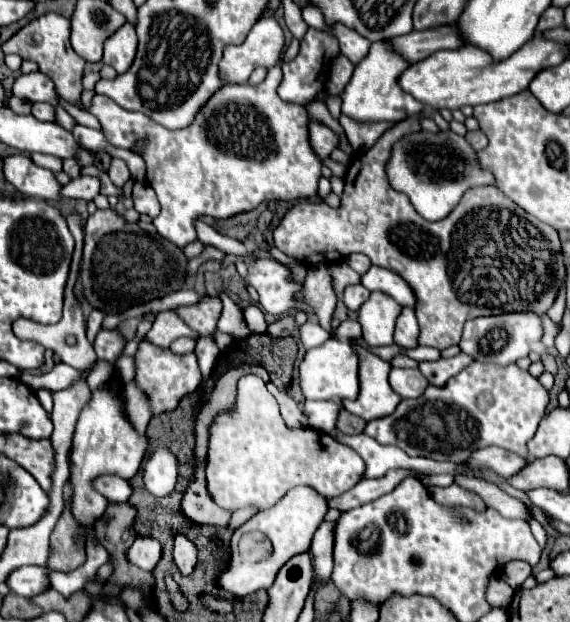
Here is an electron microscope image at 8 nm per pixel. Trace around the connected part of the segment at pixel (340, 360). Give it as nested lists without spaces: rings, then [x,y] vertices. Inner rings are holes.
[[[329,338],[317,348],[311,348],[299,364],[299,386],[305,400],[355,400],[359,392],[357,354],[349,342]]]

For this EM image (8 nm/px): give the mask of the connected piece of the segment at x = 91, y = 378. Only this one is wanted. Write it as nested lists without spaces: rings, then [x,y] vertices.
[[[97,360],[95,368],[87,377],[87,384],[91,391],[99,388],[112,377],[114,366],[104,360]]]

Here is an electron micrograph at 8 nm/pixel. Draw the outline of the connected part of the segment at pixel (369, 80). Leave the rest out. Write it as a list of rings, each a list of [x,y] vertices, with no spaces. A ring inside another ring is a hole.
[[[375,42],[369,48],[369,54],[355,66],[355,72],[341,94],[341,112],[355,122],[399,122],[411,112],[419,112],[425,106],[413,100],[397,86],[397,76],[407,68],[407,62],[401,60],[395,52],[387,50],[383,42]]]

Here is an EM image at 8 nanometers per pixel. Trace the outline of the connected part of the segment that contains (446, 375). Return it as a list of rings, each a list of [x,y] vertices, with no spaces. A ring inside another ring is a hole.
[[[461,352],[452,358],[439,358],[437,362],[420,362],[419,370],[430,384],[442,386],[471,362],[475,362],[475,358]]]

